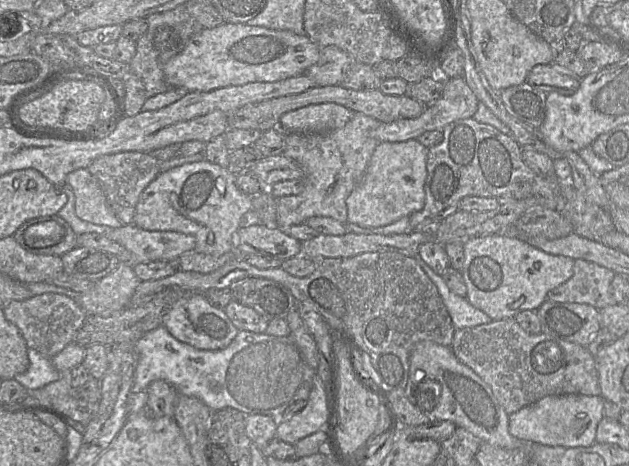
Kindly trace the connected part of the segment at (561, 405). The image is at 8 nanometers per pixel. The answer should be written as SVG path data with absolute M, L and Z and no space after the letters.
M601 395L546 396L510 414L509 432L527 443L566 448L589 447L596 442L597 426L604 417L604 401Z

